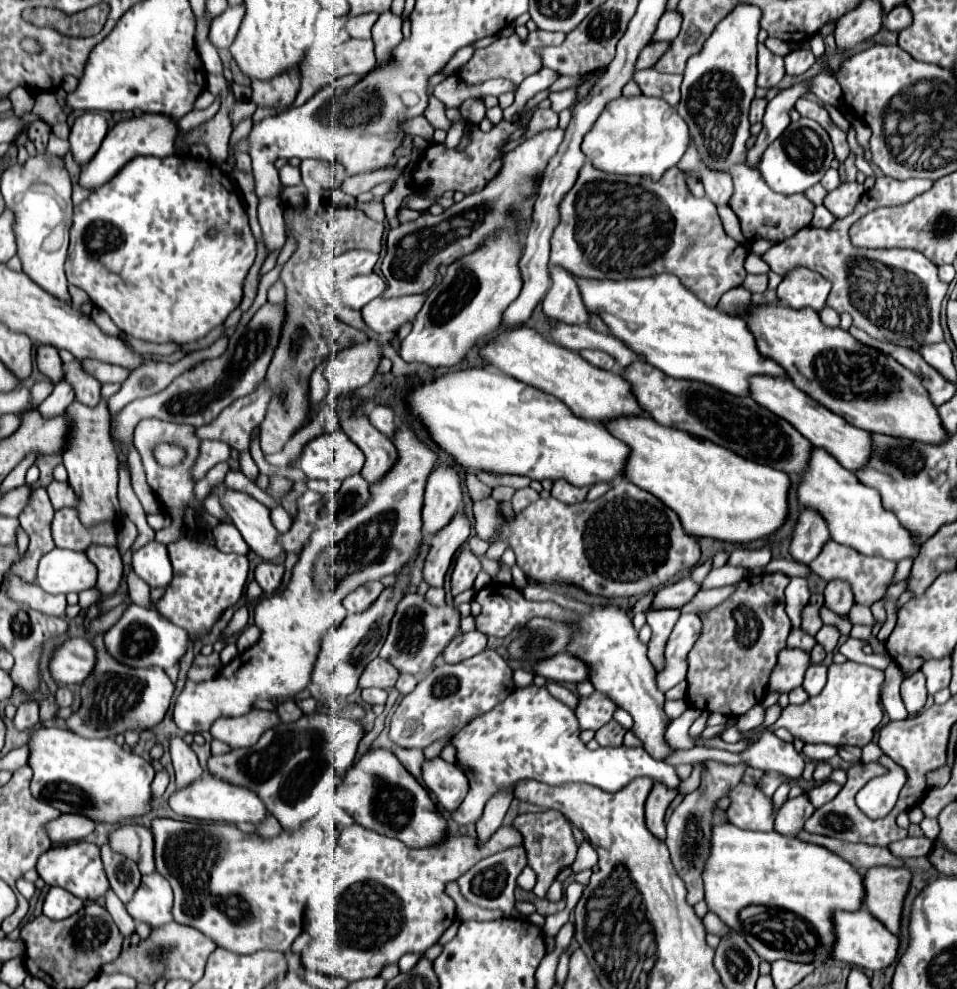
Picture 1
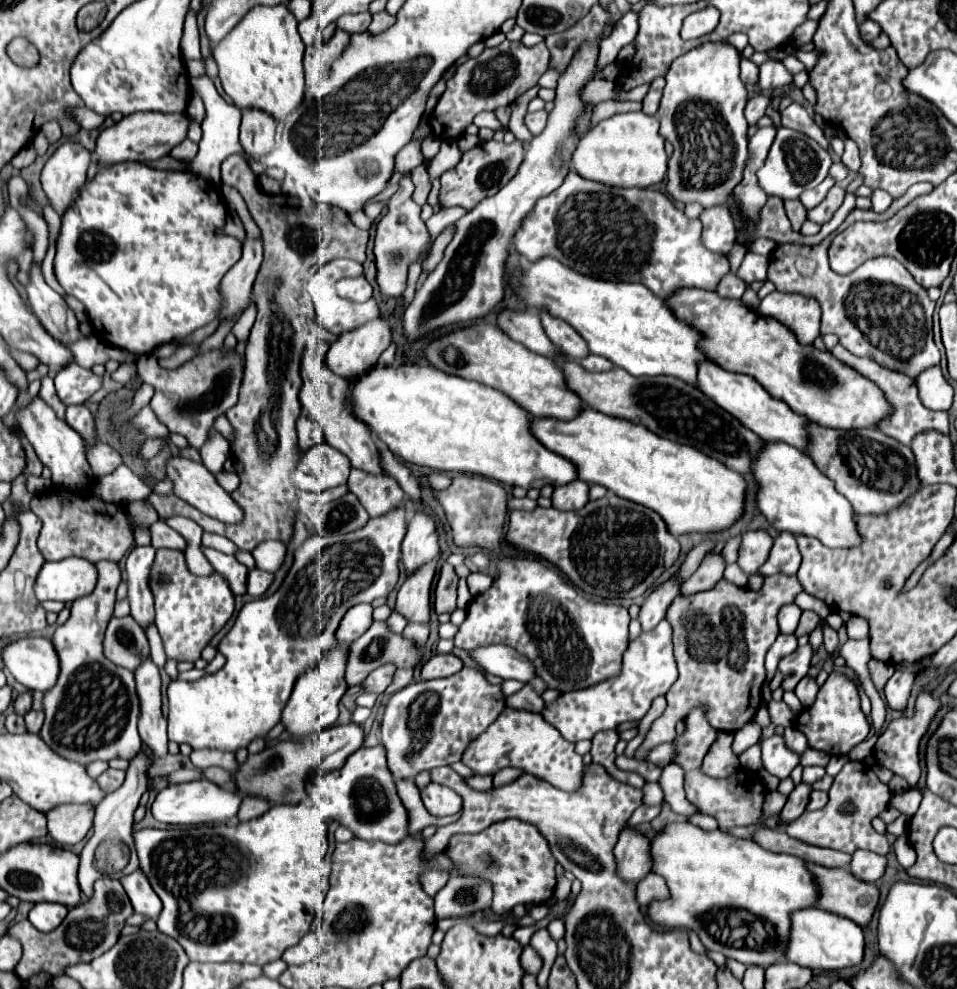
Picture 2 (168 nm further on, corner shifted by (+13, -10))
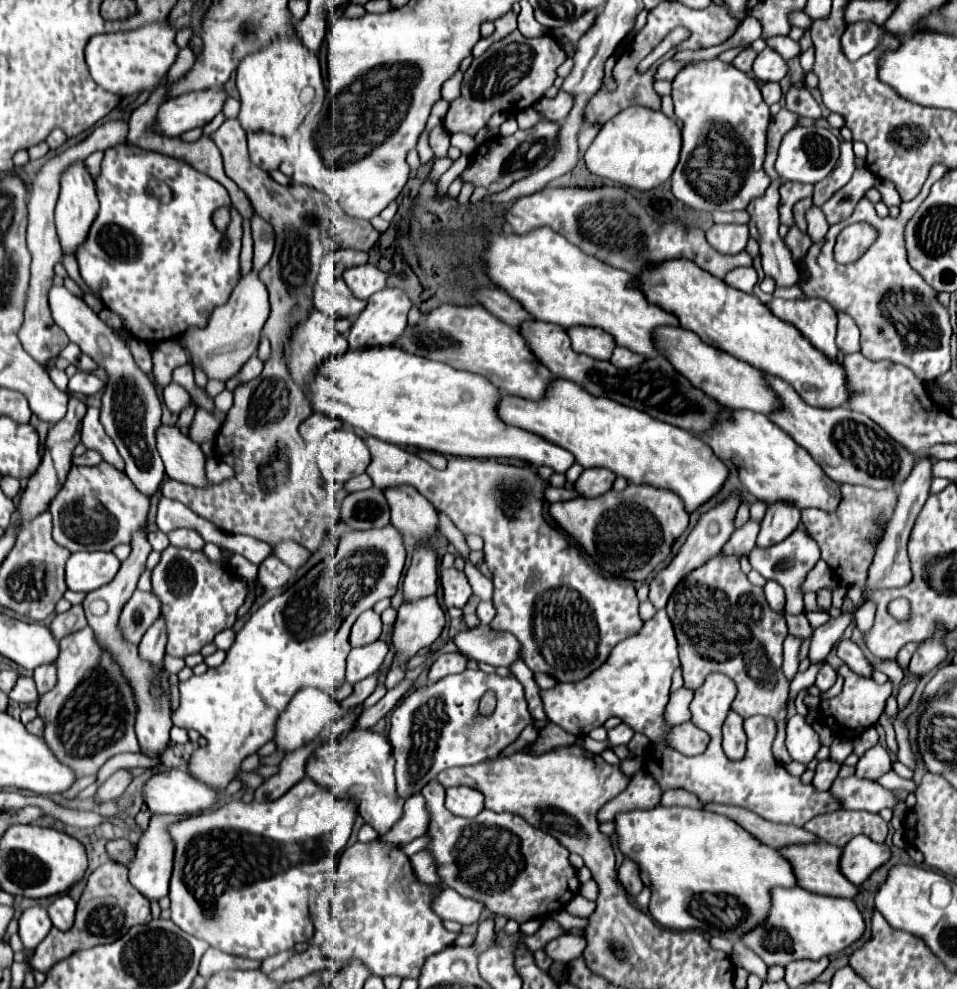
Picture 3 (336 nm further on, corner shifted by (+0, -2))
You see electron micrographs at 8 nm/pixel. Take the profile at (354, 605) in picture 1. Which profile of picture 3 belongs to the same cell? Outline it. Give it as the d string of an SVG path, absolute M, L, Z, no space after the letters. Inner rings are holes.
M369 609L369 611L361 613L359 619L355 621L349 643L351 643L351 647L363 647L363 645L377 641L379 635L381 635L381 619L375 611Z

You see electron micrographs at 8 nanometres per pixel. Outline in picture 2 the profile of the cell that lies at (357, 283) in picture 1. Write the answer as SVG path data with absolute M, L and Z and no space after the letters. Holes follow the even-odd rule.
M354 277L354 279L340 279L336 283L336 291L340 297L356 303L364 303L372 297L372 287L364 277Z

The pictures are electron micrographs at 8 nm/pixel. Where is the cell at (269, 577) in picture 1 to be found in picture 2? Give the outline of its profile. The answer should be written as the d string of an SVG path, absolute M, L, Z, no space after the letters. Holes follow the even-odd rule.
M252 569L248 571L248 595L252 597L262 597L266 593L266 589L270 587L274 575L268 573L268 571L262 571L262 569Z

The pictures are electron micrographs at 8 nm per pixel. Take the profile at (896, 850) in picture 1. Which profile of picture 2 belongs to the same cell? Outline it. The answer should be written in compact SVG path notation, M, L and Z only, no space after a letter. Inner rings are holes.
M856 851L852 855L852 863L850 863L850 871L858 877L864 879L868 883L874 883L876 879L880 879L886 871L886 857L872 853L872 851Z

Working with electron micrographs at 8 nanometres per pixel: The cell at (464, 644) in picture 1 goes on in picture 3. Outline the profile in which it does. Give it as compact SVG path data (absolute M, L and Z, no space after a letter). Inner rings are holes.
M455 651L455 653L443 653L443 655L439 655L439 659L431 665L427 679L429 679L429 683L437 683L439 679L443 679L443 677L447 677L447 675L465 671L465 667L467 667L467 657L461 655L459 651Z

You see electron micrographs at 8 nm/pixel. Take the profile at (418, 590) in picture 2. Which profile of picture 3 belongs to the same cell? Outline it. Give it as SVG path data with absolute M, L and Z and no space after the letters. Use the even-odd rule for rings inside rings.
M435 595L425 597L417 603L405 603L405 605L399 607L397 619L395 619L395 625L393 625L393 635L391 635L391 645L395 649L395 655L393 655L393 665L387 671L387 681L385 681L387 689L395 687L405 677L405 667L407 667L409 659L415 657L417 651L421 651L423 647L429 647L441 635L443 625L445 625L445 613L439 607Z

